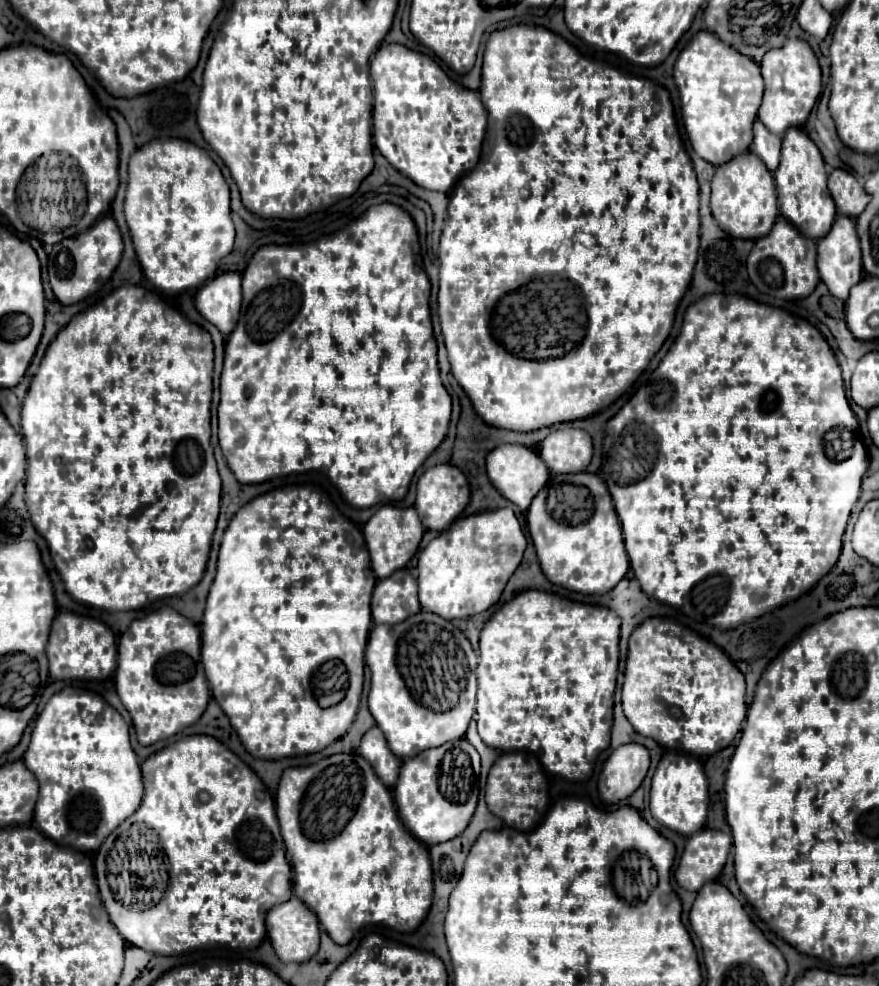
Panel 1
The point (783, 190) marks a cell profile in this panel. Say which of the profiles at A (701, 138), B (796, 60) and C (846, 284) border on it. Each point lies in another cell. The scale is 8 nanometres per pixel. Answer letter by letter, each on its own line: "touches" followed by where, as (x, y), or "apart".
A: apart
B: touches (791, 127)
C: touches (829, 229)

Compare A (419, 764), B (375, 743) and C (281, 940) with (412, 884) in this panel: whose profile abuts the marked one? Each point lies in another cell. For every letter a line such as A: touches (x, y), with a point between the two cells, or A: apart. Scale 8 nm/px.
A: touches (403, 823)
B: touches (374, 770)
C: touches (310, 909)

